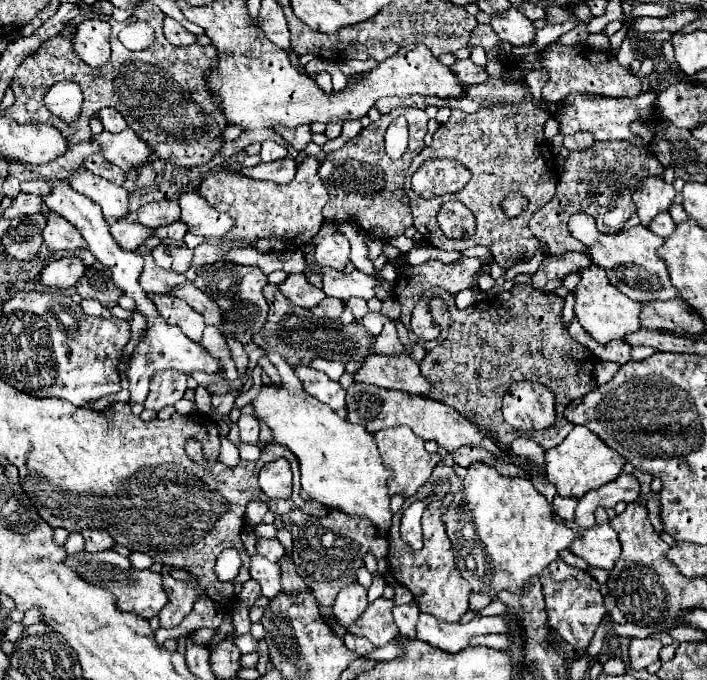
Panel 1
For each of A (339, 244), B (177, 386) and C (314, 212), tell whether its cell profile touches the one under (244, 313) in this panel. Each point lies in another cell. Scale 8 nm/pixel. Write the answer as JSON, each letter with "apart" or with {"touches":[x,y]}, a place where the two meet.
{"A":"apart","B":"apart","C":{"touches":[211,263]}}

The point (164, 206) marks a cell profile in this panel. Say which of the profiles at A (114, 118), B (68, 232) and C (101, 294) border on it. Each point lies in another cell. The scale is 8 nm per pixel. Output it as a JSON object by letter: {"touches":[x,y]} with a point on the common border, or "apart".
{"A":"apart","B":"apart","C":"apart"}

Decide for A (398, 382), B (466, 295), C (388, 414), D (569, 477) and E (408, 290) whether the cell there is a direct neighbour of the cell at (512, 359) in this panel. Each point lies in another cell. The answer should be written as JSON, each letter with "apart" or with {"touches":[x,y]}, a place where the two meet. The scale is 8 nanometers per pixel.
{"A":{"touches":[427,378]},"B":{"touches":[465,307]},"C":{"touches":[469,420]},"D":{"touches":[562,440]},"E":{"touches":[448,292]}}

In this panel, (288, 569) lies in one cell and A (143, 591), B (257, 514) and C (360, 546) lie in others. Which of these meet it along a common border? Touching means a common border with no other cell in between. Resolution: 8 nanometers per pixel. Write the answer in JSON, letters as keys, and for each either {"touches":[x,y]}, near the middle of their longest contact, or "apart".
{"A":"apart","B":"apart","C":{"touches":[300,575]}}

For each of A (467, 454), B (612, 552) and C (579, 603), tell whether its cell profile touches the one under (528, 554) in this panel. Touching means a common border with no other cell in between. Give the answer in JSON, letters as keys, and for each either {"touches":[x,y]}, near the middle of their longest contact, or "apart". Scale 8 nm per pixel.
{"A":{"touches":[479,462]},"B":{"touches":[573,541]},"C":{"touches":[549,565]}}

